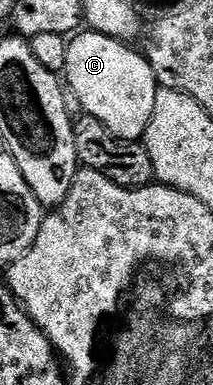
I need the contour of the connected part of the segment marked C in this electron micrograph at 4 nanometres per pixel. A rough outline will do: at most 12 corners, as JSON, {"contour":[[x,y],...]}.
{"contour":[[93,31],[64,81],[119,142],[142,141],[160,88],[139,50]]}

